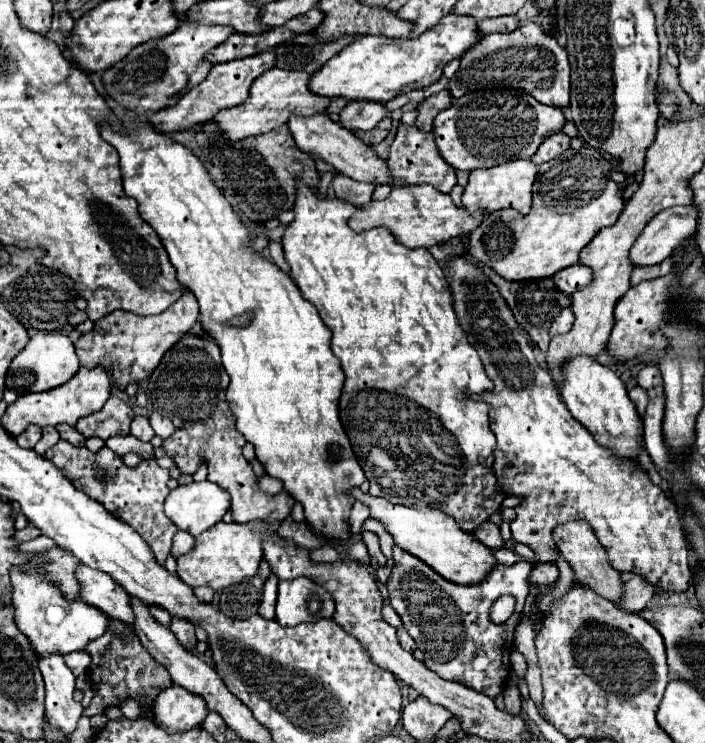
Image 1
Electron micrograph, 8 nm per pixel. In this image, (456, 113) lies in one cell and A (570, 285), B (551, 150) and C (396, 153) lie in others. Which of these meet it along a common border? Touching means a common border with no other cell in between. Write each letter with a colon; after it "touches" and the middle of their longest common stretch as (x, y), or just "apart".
A: apart
B: touches (542, 142)
C: touches (440, 153)

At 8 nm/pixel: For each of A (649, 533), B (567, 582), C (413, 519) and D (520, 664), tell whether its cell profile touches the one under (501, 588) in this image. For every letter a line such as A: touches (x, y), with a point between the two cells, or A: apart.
A: touches (545, 561)
B: touches (556, 580)
C: touches (439, 573)
D: touches (509, 660)

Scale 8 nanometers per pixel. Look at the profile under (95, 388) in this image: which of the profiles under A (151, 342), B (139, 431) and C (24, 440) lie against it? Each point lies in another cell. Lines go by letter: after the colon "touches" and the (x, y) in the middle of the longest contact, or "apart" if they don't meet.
A: touches (103, 368)
B: apart
C: touches (27, 427)

